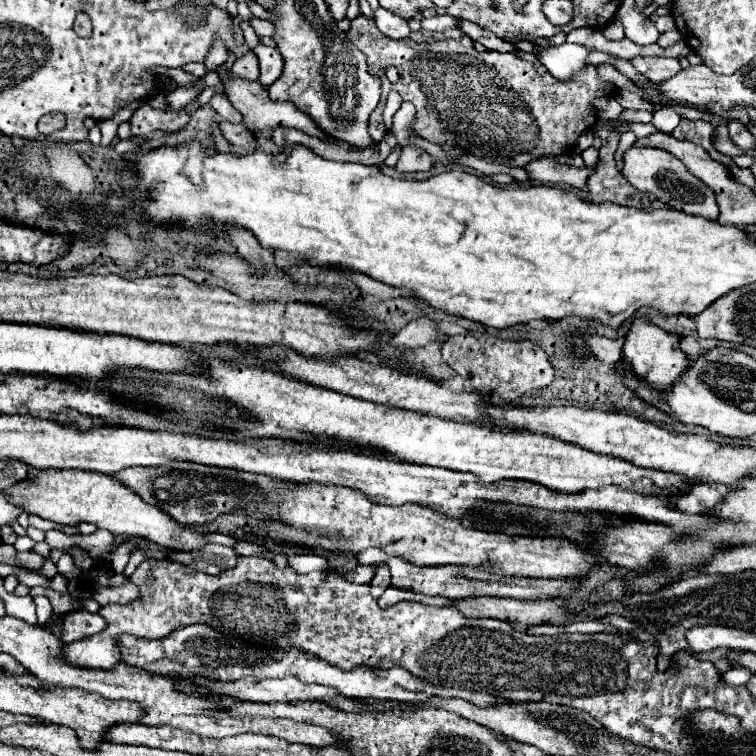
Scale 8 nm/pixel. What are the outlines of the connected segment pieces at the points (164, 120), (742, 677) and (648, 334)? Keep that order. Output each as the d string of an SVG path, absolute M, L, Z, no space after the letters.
M142 104L130 118L130 128L134 136L146 136L154 130L178 132L190 122L190 114L186 110L156 110L148 104Z
M730 668L728 672L724 672L722 674L722 680L726 682L726 684L732 684L732 686L742 686L742 684L746 684L748 682L748 678L752 676L752 672L748 670L748 668Z
M636 318L624 340L624 360L632 364L636 376L648 380L656 390L666 390L688 368L688 360L680 350L680 336L652 324L650 318Z

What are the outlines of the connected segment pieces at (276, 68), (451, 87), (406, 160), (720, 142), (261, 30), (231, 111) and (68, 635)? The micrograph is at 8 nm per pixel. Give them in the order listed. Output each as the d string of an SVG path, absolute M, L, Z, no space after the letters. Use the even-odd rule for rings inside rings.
M258 44L258 46L254 48L254 54L256 54L258 60L260 60L260 78L258 78L258 82L260 82L262 86L274 84L274 82L282 76L282 70L284 70L284 58L282 58L282 54L278 52L278 48Z
M362 14L352 20L352 26L346 32L346 36L362 54L366 54L372 74L382 74L382 70L390 64L394 64L400 70L398 84L390 84L382 76L382 102L370 114L370 122L368 122L368 132L374 142L382 140L382 110L384 110L386 94L390 90L396 90L402 96L402 100L414 102L418 110L418 120L414 124L414 130L426 140L438 142L438 144L460 144L476 158L518 168L542 156L560 156L570 148L574 150L578 136L586 128L592 128L598 120L592 100L610 96L614 90L610 82L598 76L598 66L588 66L586 70L582 70L582 74L576 80L556 80L552 78L552 74L548 74L548 70L544 70L542 64L530 64L514 54L478 52L472 46L470 38L428 42L428 44L418 44L410 38L392 40L376 28L374 20Z
M406 146L406 148L402 148L396 170L398 172L418 172L418 170L430 170L432 166L434 166L434 160L428 152Z
M725 124L717 127L717 134L712 135L712 143L717 151L729 157L747 154L731 141L728 126Z
M254 18L252 20L252 28L256 30L258 36L272 36L274 34L274 24L270 20L258 20L258 18Z
M214 96L214 98L210 100L210 106L212 106L226 122L232 122L232 124L244 124L242 114L228 102L226 96Z
M76 610L76 612L62 616L62 624L64 624L62 640L72 642L72 640L80 640L80 638L86 638L86 636L100 632L106 626L106 620L100 614Z

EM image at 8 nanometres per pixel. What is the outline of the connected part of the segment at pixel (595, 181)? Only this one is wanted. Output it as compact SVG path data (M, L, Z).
M600 120L598 122L598 130L594 132L600 140L602 140L602 148L600 148L600 162L598 166L594 168L594 172L590 174L588 178L588 192L590 192L590 198L592 202L614 202L614 204L620 204L620 206L632 206L632 208L640 208L640 210L646 210L646 212L652 212L656 208L664 208L668 210L670 206L666 202L660 202L654 194L648 194L648 192L640 192L636 190L616 168L616 160L614 160L614 152L618 148L618 140L620 140L620 130L614 130L614 122L610 120Z

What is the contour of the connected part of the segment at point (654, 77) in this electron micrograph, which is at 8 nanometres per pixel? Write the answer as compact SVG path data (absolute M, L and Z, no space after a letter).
M636 56L630 60L632 66L648 76L652 82L664 82L664 78L670 78L672 74L678 74L682 70L680 60L676 58L654 58L654 56Z

